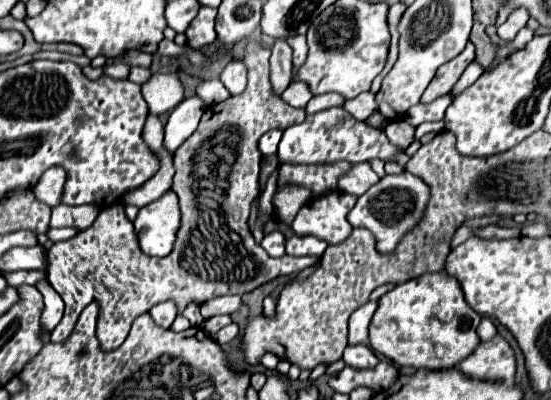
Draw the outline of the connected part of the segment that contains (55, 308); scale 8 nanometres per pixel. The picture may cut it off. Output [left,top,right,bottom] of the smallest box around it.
[36,280,64,332]

